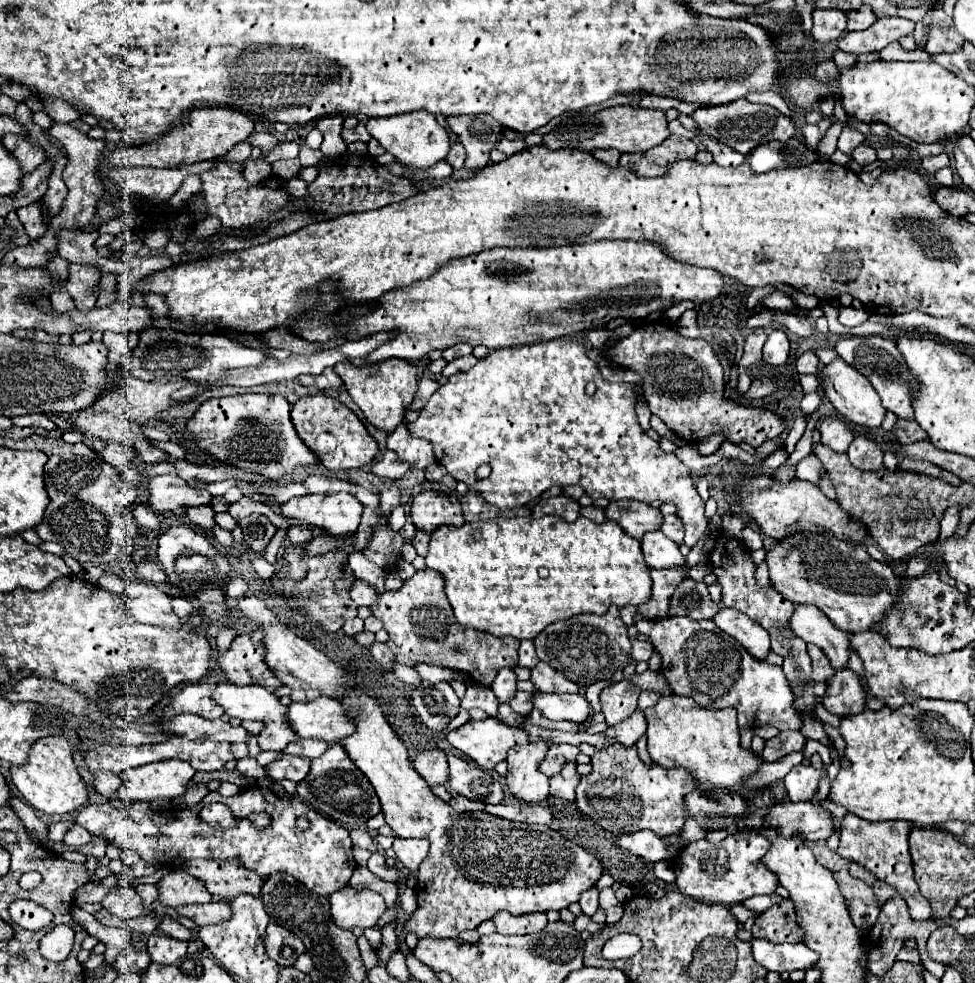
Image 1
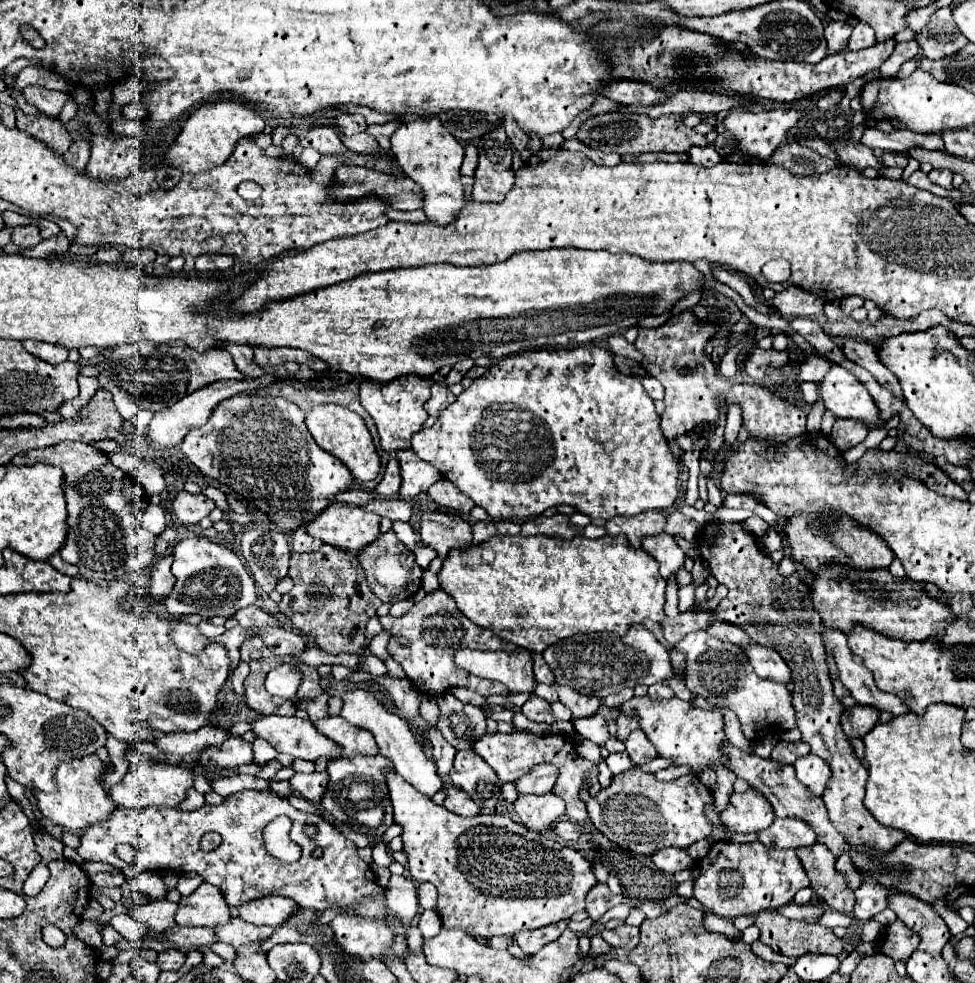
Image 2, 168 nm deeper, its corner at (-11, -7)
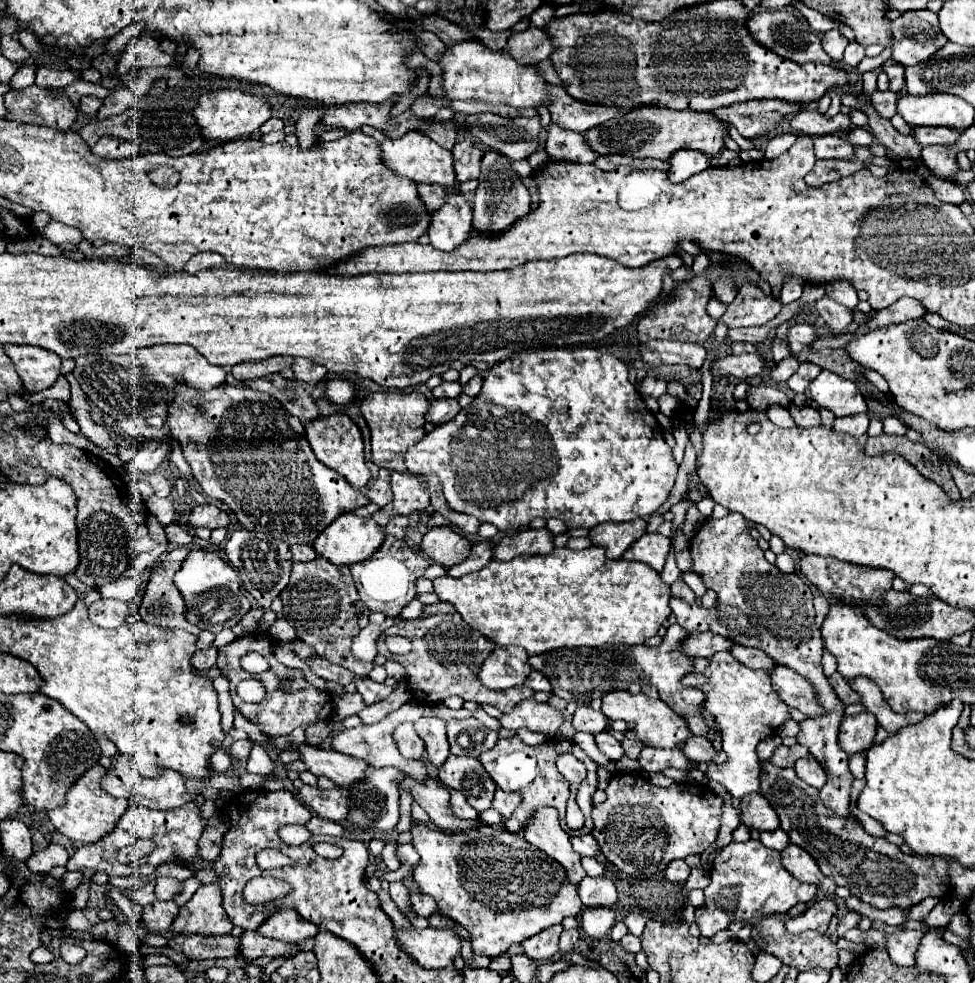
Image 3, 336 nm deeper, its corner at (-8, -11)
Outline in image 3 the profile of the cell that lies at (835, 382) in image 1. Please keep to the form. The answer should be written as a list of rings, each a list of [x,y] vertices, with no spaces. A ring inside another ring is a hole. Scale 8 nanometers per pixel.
[[[822,371],[810,383],[808,393],[812,401],[832,411],[836,417],[848,417],[868,411],[860,389],[854,383],[842,379],[840,375],[834,375],[832,371]]]

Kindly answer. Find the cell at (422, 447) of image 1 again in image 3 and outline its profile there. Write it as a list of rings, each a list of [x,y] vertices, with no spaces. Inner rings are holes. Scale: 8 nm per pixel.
[[[392,473],[390,475],[390,487],[394,493],[392,503],[382,507],[378,513],[372,515],[372,519],[378,525],[386,525],[394,515],[410,515],[414,511],[424,511],[430,505],[430,497],[426,487],[420,483],[418,475],[412,473]]]

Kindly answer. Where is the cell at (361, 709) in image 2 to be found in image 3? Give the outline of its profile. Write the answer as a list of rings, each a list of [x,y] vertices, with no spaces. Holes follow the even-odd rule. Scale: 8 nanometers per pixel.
[[[406,777],[400,785],[404,789],[408,789],[408,793],[414,797],[414,801],[430,815],[432,825],[436,829],[440,829],[442,833],[454,835],[454,833],[478,829],[478,827],[484,825],[480,819],[460,819],[460,817],[456,817],[450,809],[450,803],[448,803],[450,791],[446,787],[442,787],[432,777],[428,777],[426,783],[422,783],[422,785],[418,785],[410,777]]]

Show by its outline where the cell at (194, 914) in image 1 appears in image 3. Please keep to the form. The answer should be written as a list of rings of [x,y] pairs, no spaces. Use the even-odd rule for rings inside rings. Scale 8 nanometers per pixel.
[[[248,931],[240,937],[242,943],[242,955],[250,961],[256,961],[260,957],[284,957],[290,959],[294,955],[300,953],[298,945],[290,945],[290,943],[282,943],[276,939],[268,939],[264,935],[260,935],[258,931]]]

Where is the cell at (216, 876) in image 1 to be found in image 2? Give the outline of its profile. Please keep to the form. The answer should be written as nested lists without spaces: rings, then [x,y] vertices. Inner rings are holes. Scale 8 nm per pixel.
[[[265,895],[261,899],[251,899],[247,903],[241,903],[237,909],[243,921],[249,921],[255,925],[279,927],[295,911],[295,907],[297,905],[289,897]]]

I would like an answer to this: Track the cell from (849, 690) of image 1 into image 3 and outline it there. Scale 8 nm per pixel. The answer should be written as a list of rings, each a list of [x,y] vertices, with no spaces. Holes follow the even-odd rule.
[[[860,713],[860,715],[846,715],[840,723],[840,735],[838,735],[838,745],[848,753],[864,753],[876,735],[876,719],[870,713]]]

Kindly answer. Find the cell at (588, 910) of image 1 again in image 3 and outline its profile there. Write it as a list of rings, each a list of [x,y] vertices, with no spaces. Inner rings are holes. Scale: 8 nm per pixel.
[[[584,877],[578,885],[584,907],[612,907],[616,903],[616,887],[610,877]]]

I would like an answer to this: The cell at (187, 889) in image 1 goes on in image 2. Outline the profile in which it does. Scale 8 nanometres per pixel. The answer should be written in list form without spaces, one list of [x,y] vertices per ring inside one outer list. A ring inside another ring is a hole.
[[[201,883],[191,895],[181,897],[175,913],[177,925],[215,927],[229,921],[229,905],[223,893],[211,883]]]

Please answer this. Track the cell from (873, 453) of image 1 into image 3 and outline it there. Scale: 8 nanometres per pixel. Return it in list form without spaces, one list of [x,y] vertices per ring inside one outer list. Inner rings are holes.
[[[886,417],[884,419],[884,433],[888,433],[888,435],[904,435],[906,429],[908,427],[896,417]]]

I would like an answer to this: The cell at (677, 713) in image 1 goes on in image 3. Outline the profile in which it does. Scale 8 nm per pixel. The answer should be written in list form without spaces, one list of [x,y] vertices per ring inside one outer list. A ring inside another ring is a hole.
[[[618,689],[618,691],[610,691],[602,697],[602,713],[616,721],[616,719],[622,719],[626,723],[636,723],[636,733],[638,733],[638,739],[644,741],[646,745],[650,747],[658,747],[658,749],[666,749],[666,747],[678,747],[684,739],[690,737],[690,729],[686,727],[686,721],[674,713],[664,701],[660,699],[652,699],[644,693],[638,693],[638,695],[632,695],[624,689]]]

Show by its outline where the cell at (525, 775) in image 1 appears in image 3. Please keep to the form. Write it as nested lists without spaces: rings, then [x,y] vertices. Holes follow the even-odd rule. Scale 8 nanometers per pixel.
[[[550,807],[536,811],[522,835],[530,845],[544,851],[550,859],[558,861],[572,885],[578,885],[586,877],[586,871],[580,865],[580,855],[570,847],[570,837],[566,831],[562,831],[558,815],[554,815]]]

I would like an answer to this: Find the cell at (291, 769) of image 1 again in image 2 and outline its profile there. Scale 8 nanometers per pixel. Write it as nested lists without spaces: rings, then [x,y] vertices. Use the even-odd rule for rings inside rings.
[[[315,771],[315,773],[295,773],[289,779],[293,791],[299,797],[303,797],[303,799],[315,803],[315,805],[321,801],[321,795],[325,793],[327,781],[329,781],[327,773],[319,773],[319,771]]]

